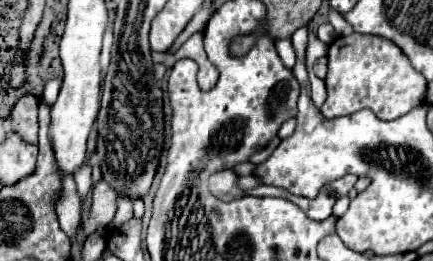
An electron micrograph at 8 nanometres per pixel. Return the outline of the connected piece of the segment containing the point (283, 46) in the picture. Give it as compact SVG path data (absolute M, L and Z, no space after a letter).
M277 40L275 46L277 46L277 52L279 52L283 64L287 68L293 68L293 64L295 64L295 50L291 46L291 40Z

